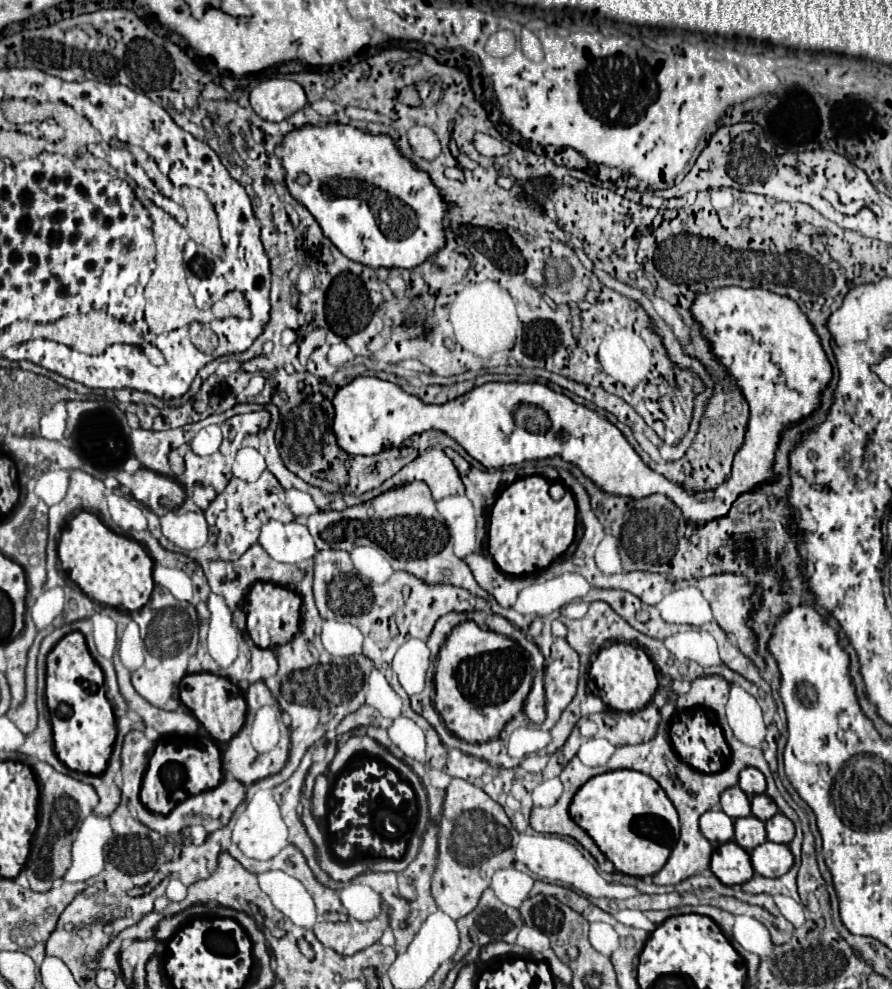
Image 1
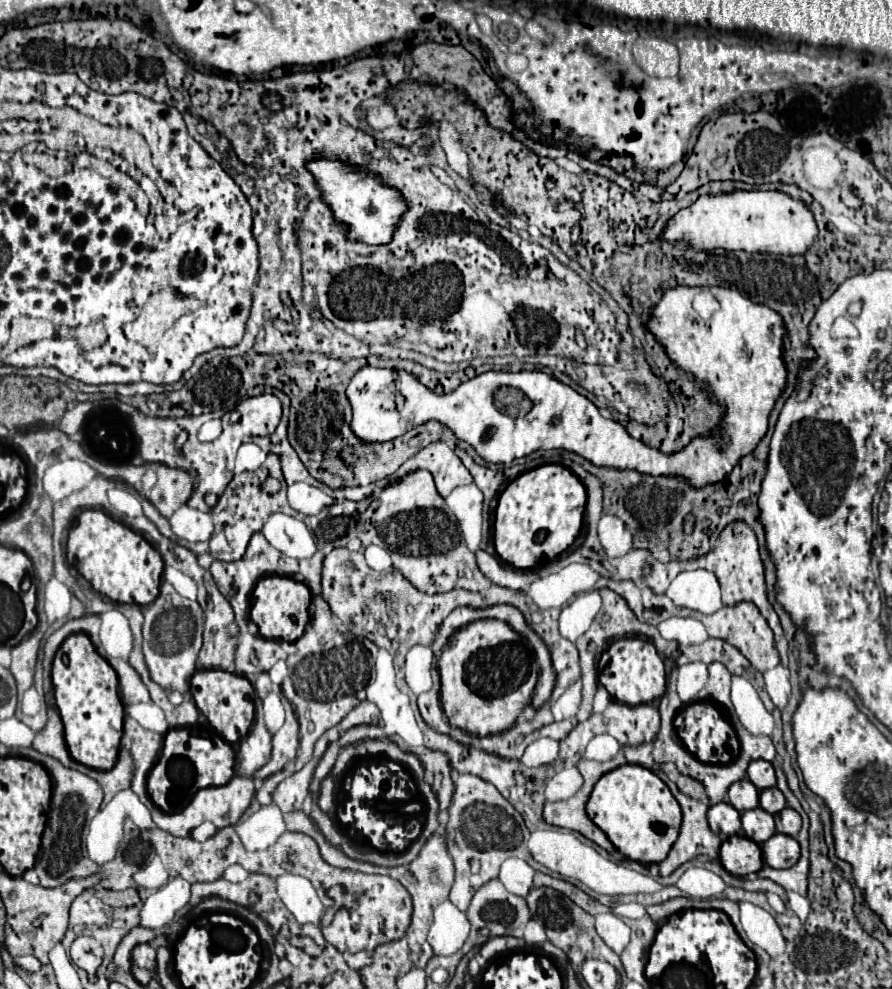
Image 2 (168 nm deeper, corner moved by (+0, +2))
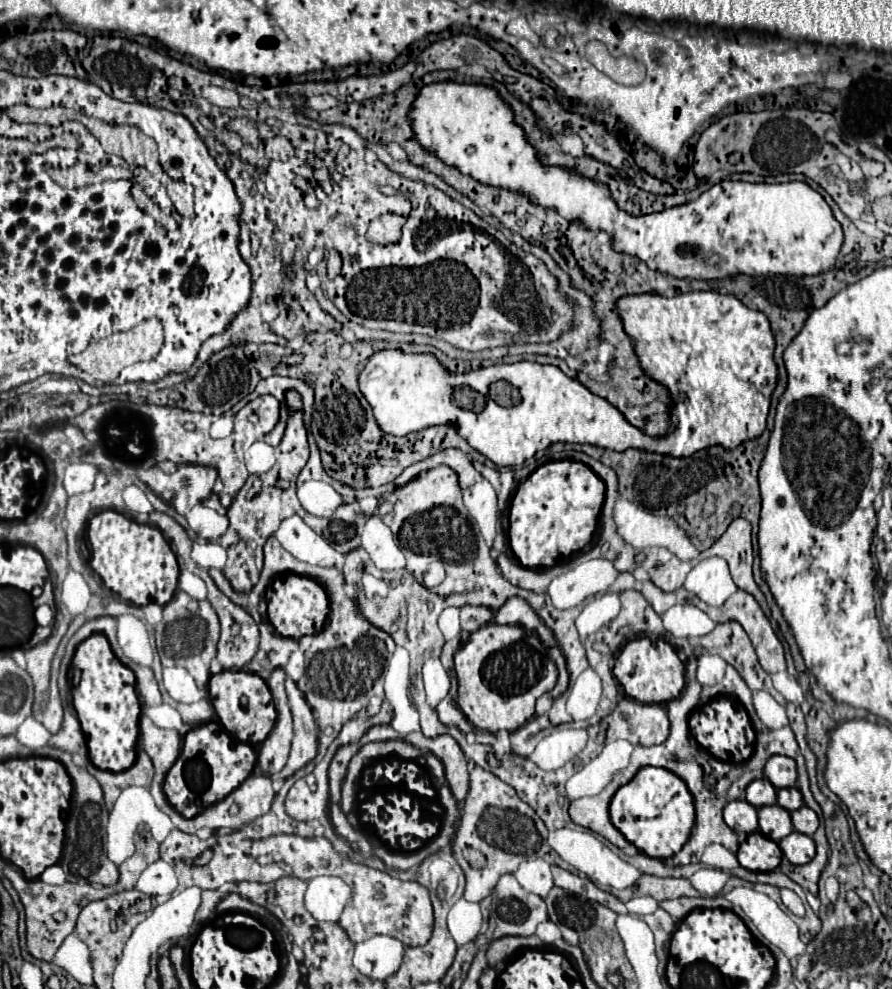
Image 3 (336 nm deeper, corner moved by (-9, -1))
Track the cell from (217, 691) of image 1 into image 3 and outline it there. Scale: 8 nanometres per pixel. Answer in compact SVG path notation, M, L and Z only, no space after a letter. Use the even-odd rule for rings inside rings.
M221 671L221 673L213 675L209 681L209 697L211 697L215 711L221 719L221 723L225 725L225 729L243 743L259 745L275 725L277 711L273 707L271 691L267 687L265 679L261 679L255 673ZM243 697L245 697L245 701L243 701Z

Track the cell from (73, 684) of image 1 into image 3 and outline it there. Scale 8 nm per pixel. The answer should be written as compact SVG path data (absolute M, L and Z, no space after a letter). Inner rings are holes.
M93 633L77 647L69 667L69 683L73 691L73 707L79 715L93 765L107 771L129 769L137 755L141 705L135 691L133 671L113 655L103 633Z

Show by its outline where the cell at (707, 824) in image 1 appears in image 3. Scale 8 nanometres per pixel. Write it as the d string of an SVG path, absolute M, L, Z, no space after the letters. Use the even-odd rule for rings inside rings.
M743 799L727 803L725 811L723 811L723 817L725 817L725 823L739 835L753 833L759 827L757 809L751 803L743 801Z

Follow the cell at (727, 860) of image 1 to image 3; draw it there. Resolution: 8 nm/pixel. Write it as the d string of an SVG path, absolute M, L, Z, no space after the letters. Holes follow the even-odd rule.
M751 833L739 845L739 863L751 871L773 871L781 863L779 845L763 833Z

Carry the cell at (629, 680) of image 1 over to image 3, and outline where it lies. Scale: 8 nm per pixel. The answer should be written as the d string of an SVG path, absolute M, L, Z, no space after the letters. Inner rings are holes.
M637 637L629 641L621 649L613 673L625 687L625 693L641 703L665 705L667 701L677 699L681 689L685 687L685 663L679 659L673 645L659 637Z

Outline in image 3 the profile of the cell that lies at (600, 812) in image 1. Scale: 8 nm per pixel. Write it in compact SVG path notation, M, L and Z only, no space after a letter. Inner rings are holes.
M661 767L639 769L637 775L615 793L609 813L613 825L627 837L627 841L657 859L673 857L689 839L695 823L695 803L685 781Z

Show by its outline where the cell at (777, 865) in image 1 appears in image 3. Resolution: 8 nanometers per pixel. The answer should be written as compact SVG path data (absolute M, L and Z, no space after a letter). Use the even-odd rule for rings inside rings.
M793 831L789 837L783 837L779 845L783 849L783 855L793 865L805 865L815 857L815 841L799 831Z

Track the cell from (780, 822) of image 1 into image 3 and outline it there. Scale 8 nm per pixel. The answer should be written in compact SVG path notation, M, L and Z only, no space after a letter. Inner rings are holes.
M803 805L801 809L793 811L791 813L791 819L793 819L793 827L795 831L799 833L805 833L805 835L813 835L819 827L819 817L813 809L809 809L807 805Z

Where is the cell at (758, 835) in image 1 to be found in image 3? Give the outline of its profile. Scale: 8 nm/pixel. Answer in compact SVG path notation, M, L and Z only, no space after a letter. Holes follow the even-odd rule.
M769 805L759 809L759 829L765 833L765 837L773 841L781 841L793 831L791 813L781 809L779 805Z

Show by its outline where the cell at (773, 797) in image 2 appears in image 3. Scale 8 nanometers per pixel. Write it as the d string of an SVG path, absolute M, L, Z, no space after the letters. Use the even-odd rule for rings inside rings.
M787 787L787 789L781 789L777 793L777 805L789 809L789 811L795 811L803 805L803 795L797 787Z

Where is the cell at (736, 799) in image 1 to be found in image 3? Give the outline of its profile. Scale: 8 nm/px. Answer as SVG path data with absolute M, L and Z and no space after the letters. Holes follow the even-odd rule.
M757 779L751 781L747 787L747 795L745 799L753 805L753 807L765 807L765 805L775 805L777 803L777 789L771 785L769 779Z

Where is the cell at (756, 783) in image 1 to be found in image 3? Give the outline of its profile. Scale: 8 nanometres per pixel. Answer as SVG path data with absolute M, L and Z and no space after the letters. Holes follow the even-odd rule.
M773 755L765 765L765 777L777 787L793 787L797 781L797 763L787 755Z

